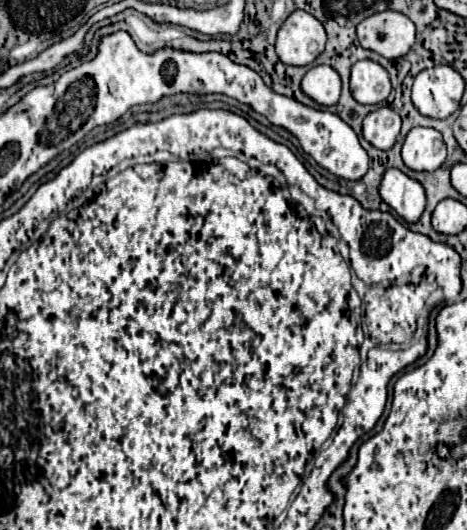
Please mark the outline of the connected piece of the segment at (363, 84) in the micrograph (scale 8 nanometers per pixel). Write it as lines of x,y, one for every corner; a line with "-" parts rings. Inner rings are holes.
357,61
351,69
351,95
357,103
379,105
391,93
387,71
375,61

